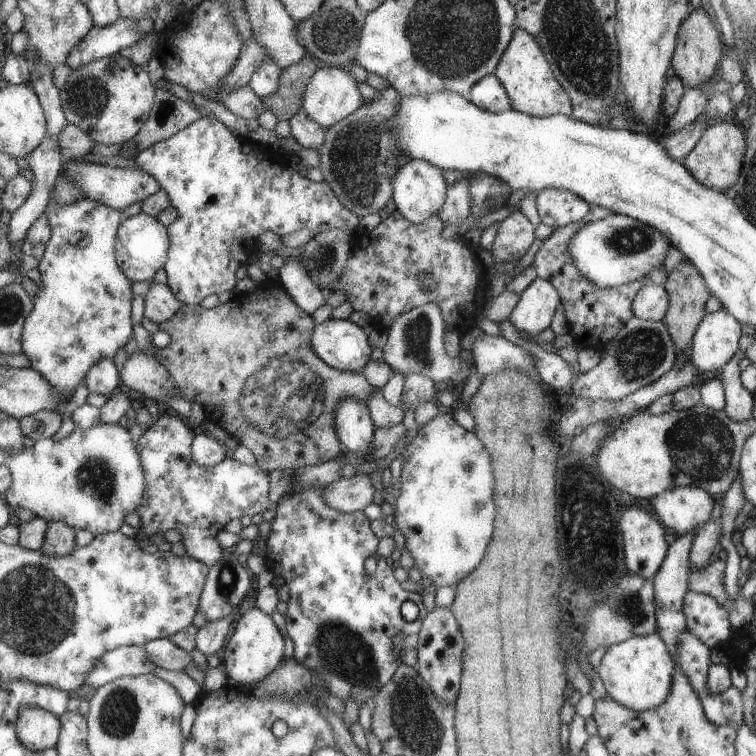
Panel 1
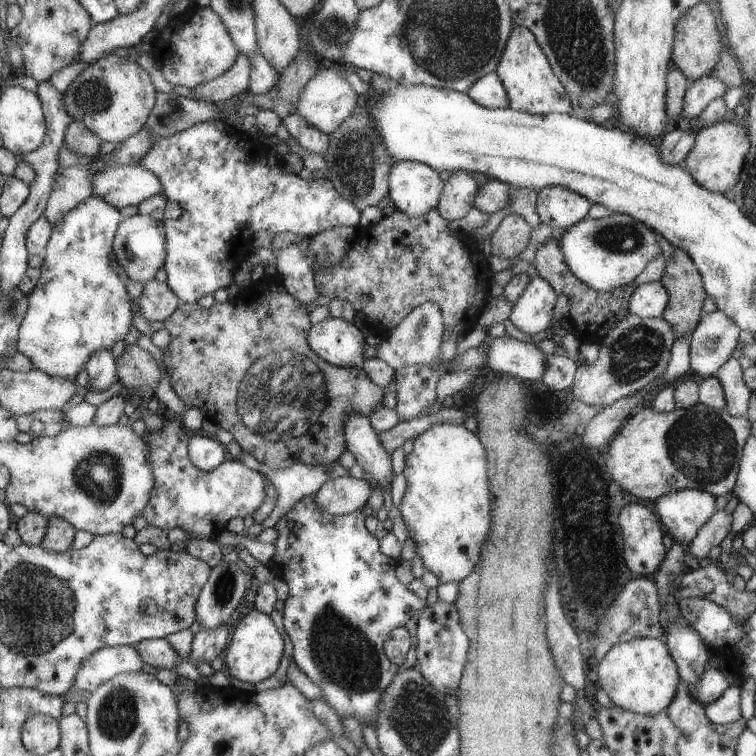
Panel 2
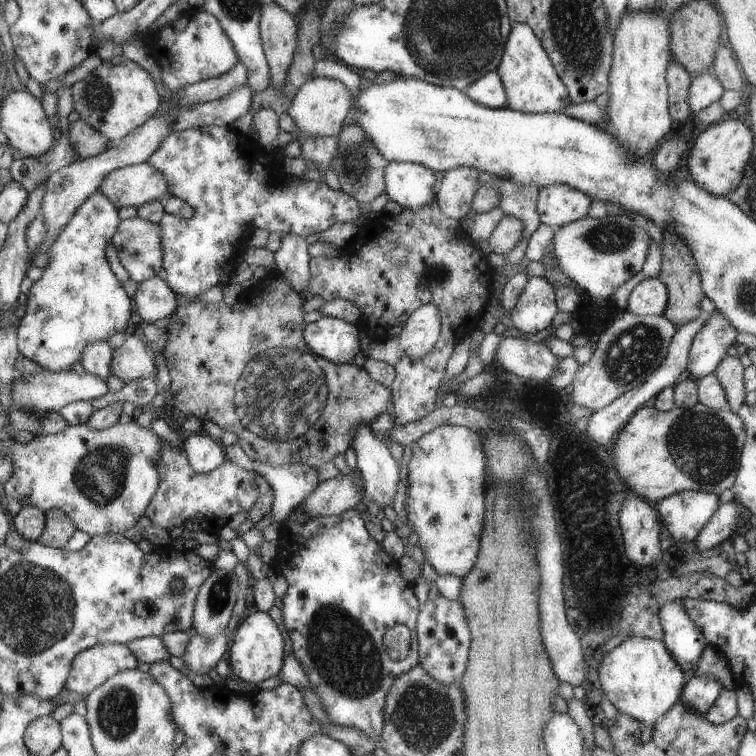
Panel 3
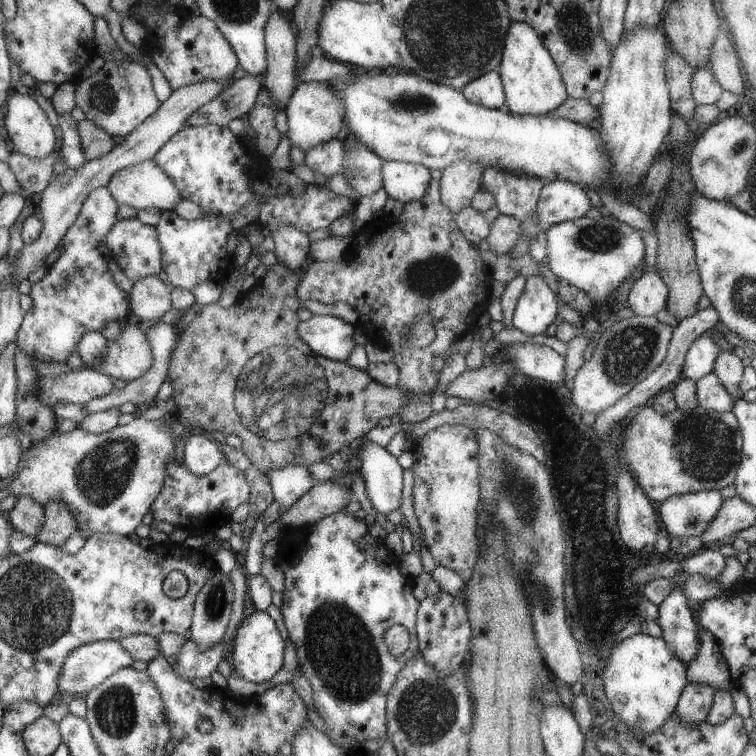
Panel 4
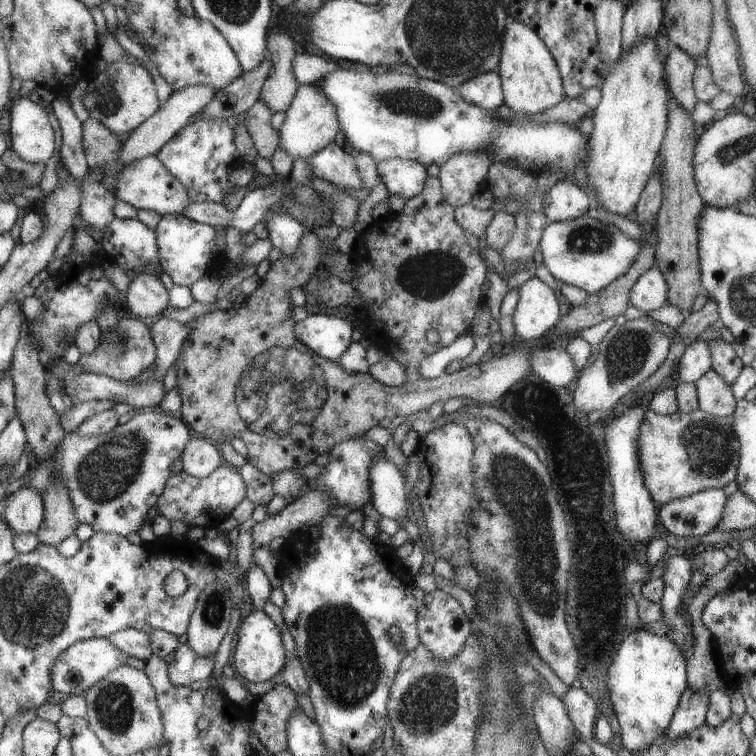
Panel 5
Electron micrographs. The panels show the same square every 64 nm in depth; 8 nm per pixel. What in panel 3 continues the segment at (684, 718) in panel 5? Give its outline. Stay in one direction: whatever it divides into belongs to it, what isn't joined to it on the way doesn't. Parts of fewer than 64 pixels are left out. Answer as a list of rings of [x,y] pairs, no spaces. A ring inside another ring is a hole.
[[[695,675],[686,680],[679,701],[704,715],[722,689],[723,685],[714,676]]]

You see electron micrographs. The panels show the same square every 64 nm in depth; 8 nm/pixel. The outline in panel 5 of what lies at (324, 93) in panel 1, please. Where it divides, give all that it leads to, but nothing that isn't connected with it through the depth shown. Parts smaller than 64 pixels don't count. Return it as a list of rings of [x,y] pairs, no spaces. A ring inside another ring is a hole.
[[[314,84],[299,85],[287,110],[283,124],[278,131],[278,147],[291,158],[304,158],[314,155],[331,141],[337,141],[340,134],[336,106]]]

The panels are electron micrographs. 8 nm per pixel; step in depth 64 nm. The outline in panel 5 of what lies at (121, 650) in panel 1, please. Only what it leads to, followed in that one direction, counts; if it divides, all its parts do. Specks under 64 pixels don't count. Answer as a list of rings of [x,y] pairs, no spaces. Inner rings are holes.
[[[107,637],[79,641],[56,657],[51,670],[51,686],[53,690],[63,694],[76,695],[78,692],[85,692],[108,672],[125,665],[125,660],[127,655],[113,646]]]

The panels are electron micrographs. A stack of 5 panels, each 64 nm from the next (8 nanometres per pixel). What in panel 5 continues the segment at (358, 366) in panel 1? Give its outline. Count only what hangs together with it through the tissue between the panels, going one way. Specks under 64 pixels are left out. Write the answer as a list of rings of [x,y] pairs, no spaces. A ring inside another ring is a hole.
[[[309,313],[294,324],[297,340],[327,360],[339,359],[352,343],[349,340],[351,324],[335,315]]]

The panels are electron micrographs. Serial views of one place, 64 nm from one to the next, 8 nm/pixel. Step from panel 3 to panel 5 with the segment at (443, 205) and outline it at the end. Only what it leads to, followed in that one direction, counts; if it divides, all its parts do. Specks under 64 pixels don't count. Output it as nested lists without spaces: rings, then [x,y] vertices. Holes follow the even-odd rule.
[[[461,151],[451,155],[450,160],[439,167],[439,174],[437,176],[440,180],[442,196],[446,203],[451,204],[453,208],[469,203],[473,194],[483,188],[485,172],[487,172],[488,166],[493,162],[485,151]]]

